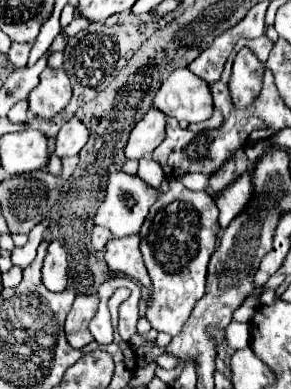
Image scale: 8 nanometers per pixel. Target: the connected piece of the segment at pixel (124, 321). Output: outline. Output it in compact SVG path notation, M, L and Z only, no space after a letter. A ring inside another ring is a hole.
M129 283L129 289L131 289L131 295L129 299L125 299L119 307L119 333L129 339L135 331L135 325L137 325L139 320L139 308L137 303L141 299L141 289L137 283Z

